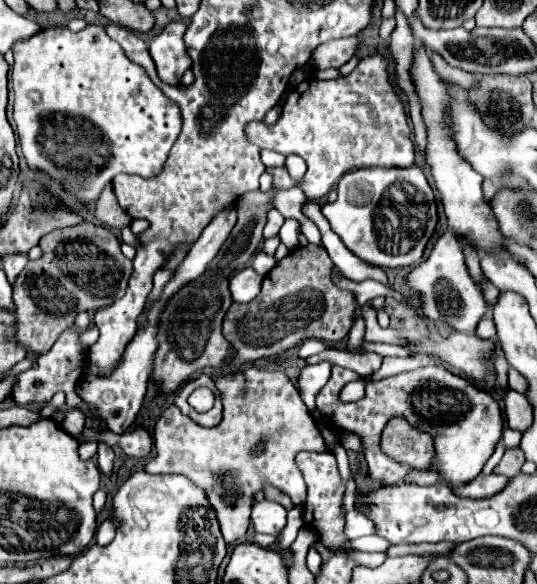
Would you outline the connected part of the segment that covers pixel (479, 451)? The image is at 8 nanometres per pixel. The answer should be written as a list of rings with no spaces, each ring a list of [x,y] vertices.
[[[430,364],[426,368],[418,368],[412,372],[402,372],[390,378],[382,378],[378,382],[366,384],[366,396],[358,402],[338,402],[338,394],[344,384],[358,380],[360,376],[354,370],[332,366],[328,384],[316,394],[316,406],[324,414],[332,414],[332,422],[340,430],[352,430],[362,436],[362,442],[366,446],[364,458],[368,464],[370,478],[382,484],[402,484],[404,476],[410,472],[410,468],[404,468],[402,464],[396,464],[394,460],[388,460],[380,452],[378,440],[384,424],[392,416],[404,416],[416,428],[426,430],[432,434],[436,444],[436,464],[432,464],[430,470],[436,470],[444,476],[448,482],[464,484],[472,478],[476,478],[486,464],[486,460],[494,454],[494,448],[498,440],[502,438],[502,410],[496,398],[482,390],[480,386],[472,384],[470,380],[452,374],[442,364]]]

